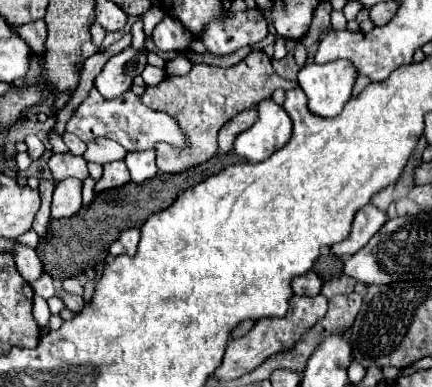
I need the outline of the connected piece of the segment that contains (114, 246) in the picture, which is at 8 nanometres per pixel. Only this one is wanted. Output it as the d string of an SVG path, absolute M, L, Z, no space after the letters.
M126 228L126 230L120 232L118 240L114 240L110 244L110 254L112 256L116 256L116 254L128 254L128 256L132 256L136 252L138 240L140 240L140 230L138 228Z

